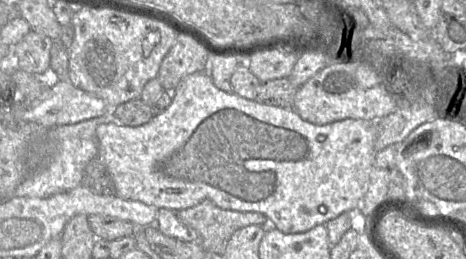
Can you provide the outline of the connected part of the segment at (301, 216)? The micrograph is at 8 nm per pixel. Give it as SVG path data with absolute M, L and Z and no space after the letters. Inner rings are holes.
M208 71L194 73L183 78L172 92L170 106L149 122L137 127L121 125L117 122L101 124L96 129L98 158L108 171L115 187L115 195L126 200L142 202L157 209L165 208L175 212L192 208L197 204L210 201L221 209L239 212L258 212L273 223L273 228L284 234L303 233L317 225L325 225L343 212L358 207L360 200L369 188L370 173L374 164L376 151L374 142L377 138L376 121L364 119L344 119L326 125L315 125L303 120L292 109L265 105L256 100L248 100L235 93L228 94L213 84Z

